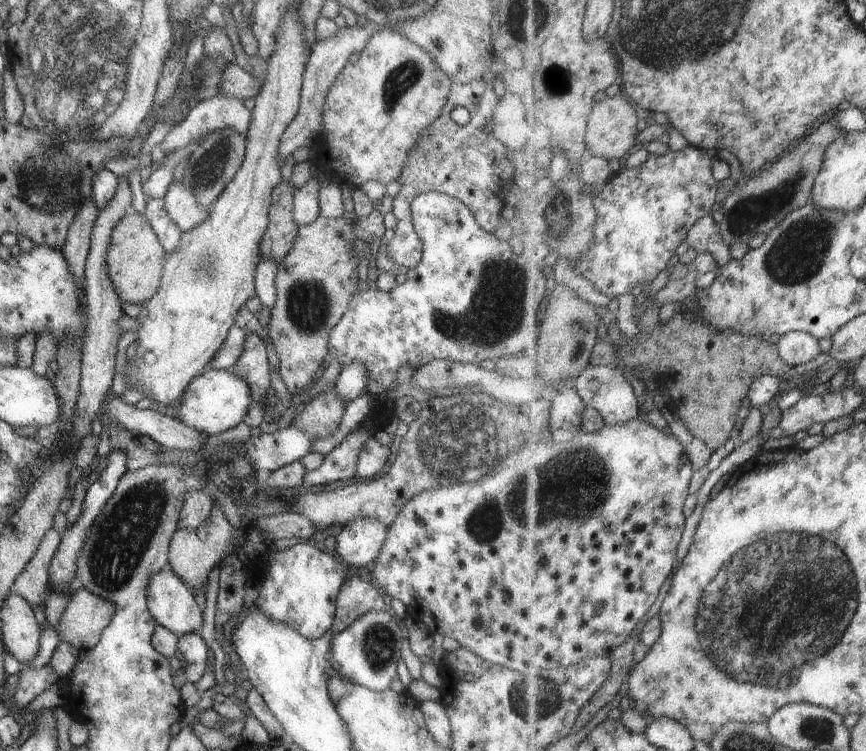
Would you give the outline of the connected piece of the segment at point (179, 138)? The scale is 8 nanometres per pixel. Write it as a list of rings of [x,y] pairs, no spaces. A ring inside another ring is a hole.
[[[219,95],[200,100],[186,112],[186,115],[161,139],[162,152],[184,147],[212,129],[231,124],[246,140],[248,112],[242,101],[235,97]]]

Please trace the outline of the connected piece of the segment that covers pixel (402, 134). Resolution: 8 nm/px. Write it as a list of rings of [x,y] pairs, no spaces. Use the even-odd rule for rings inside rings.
[[[389,27],[372,32],[364,42],[357,60],[352,64],[345,63],[345,66],[341,68],[339,74],[337,74],[335,80],[325,93],[324,107],[322,110],[322,134],[314,148],[315,153],[311,162],[313,168],[320,169],[326,175],[327,179],[332,179],[338,184],[353,184],[354,187],[358,187],[360,184],[367,182],[367,180],[376,180],[382,185],[396,180],[401,167],[404,165],[407,151],[410,151],[410,148],[416,143],[416,138],[420,137],[424,126],[427,126],[438,117],[440,108],[443,106],[449,94],[450,84],[450,78],[439,68],[439,65],[436,65],[431,54],[419,48],[419,46],[413,44],[410,40],[407,40],[400,32],[394,31]]]

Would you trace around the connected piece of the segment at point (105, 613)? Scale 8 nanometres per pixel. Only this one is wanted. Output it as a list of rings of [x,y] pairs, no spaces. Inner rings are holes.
[[[79,587],[75,589],[67,599],[63,612],[59,616],[56,628],[59,640],[67,641],[79,652],[84,652],[88,648],[95,646],[95,643],[99,640],[101,631],[112,619],[115,608],[116,606],[112,602],[89,592],[86,588]]]

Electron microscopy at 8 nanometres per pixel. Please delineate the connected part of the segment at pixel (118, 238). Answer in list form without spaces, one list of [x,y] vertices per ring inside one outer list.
[[[139,213],[123,215],[113,227],[106,252],[107,272],[117,296],[134,305],[149,300],[157,292],[165,257],[149,221]]]

